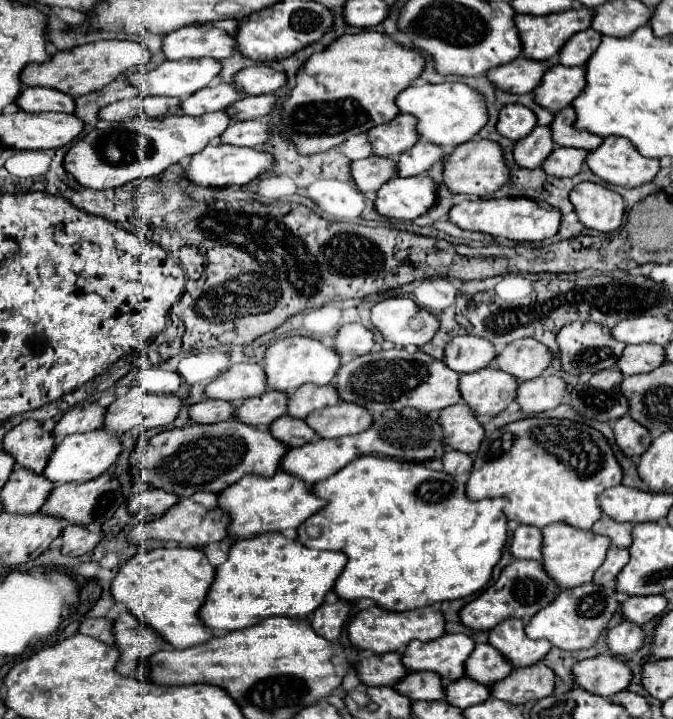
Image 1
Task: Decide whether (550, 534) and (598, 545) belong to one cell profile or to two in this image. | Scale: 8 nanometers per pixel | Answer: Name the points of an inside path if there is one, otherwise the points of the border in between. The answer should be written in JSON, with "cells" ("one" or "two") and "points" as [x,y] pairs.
{"cells":"one","points":[[551,539]]}

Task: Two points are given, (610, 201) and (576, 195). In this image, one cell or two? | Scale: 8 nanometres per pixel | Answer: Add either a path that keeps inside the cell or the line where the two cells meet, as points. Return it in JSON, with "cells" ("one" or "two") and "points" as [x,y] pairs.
{"cells":"one","points":[[593,206]]}

